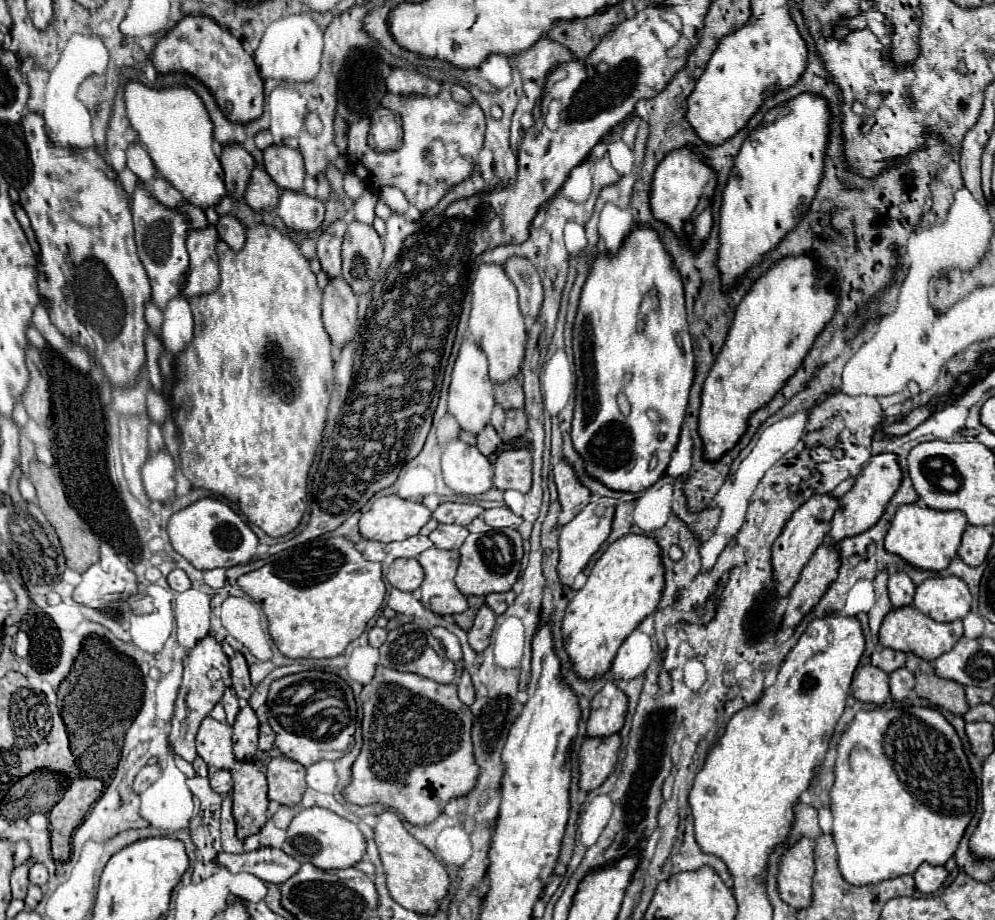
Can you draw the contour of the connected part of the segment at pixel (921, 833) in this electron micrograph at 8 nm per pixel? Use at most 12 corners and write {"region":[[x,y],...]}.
{"region":[[936,708],[860,710],[832,836],[864,886],[944,866],[978,804]]}

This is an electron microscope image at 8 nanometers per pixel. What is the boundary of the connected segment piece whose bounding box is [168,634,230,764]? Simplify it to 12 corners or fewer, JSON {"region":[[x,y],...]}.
{"region":[[208,634],[184,658],[168,744],[190,764],[222,700],[228,656]]}

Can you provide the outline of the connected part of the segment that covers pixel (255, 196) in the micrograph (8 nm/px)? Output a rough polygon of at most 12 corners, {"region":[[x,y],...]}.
{"region":[[256,166],[244,194],[254,210],[274,210],[278,186]]}

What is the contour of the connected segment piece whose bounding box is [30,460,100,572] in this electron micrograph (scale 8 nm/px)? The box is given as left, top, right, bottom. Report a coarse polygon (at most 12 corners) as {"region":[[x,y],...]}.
{"region":[[30,462],[38,506],[54,526],[68,568],[100,560],[98,538],[70,508],[58,474]]}

